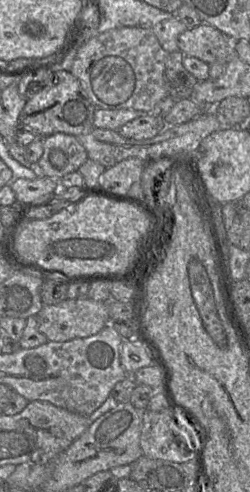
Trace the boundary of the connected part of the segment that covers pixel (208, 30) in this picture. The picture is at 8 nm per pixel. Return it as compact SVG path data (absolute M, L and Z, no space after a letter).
M202 23L186 29L178 38L179 50L208 64L227 62L233 56L233 42L215 27Z

